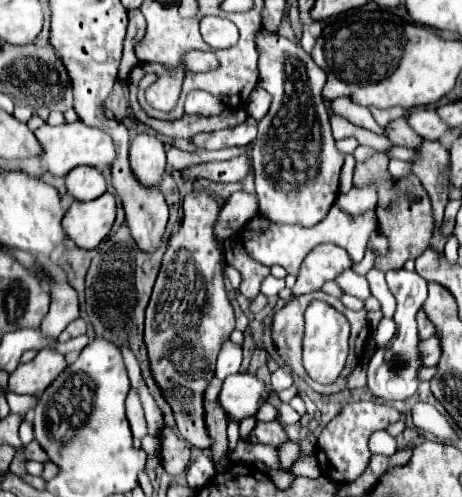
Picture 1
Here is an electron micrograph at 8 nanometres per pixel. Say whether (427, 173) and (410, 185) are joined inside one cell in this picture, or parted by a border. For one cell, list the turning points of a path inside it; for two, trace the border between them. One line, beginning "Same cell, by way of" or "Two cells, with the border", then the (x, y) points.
Two cells, with the border (412, 174), (420, 179), (431, 199), (434, 228), (431, 230), (428, 248)

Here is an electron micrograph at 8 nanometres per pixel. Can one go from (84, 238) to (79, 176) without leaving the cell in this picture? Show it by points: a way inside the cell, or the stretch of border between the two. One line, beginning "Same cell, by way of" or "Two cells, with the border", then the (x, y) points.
Two cells, with the border (72, 200), (92, 201), (92, 199), (97, 199), (98, 197), (100, 197), (100, 195), (107, 193)

